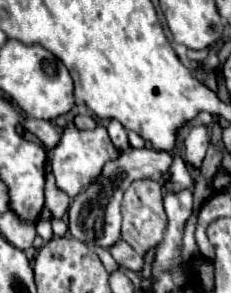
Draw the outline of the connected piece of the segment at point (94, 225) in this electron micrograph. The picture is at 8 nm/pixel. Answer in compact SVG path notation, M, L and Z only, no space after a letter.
M126 149L120 153L118 159L106 163L102 175L82 193L76 195L70 209L68 209L68 229L70 235L90 247L98 245L104 249L110 249L114 243L120 241L120 227L122 227L122 193L126 187L136 179L162 179L162 171L168 171L174 161L174 155L168 151L156 151L156 149Z

